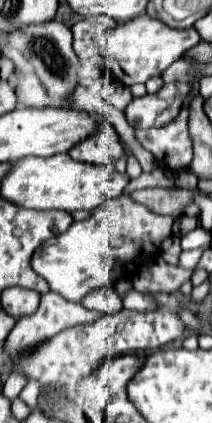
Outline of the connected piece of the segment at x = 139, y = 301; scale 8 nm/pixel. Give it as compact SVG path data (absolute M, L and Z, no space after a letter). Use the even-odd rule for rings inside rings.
M131 290L131 292L123 298L123 304L125 304L125 308L129 308L129 310L139 310L139 312L143 312L143 310L153 310L153 308L157 306L151 294L141 294L141 292L135 292L135 290Z

